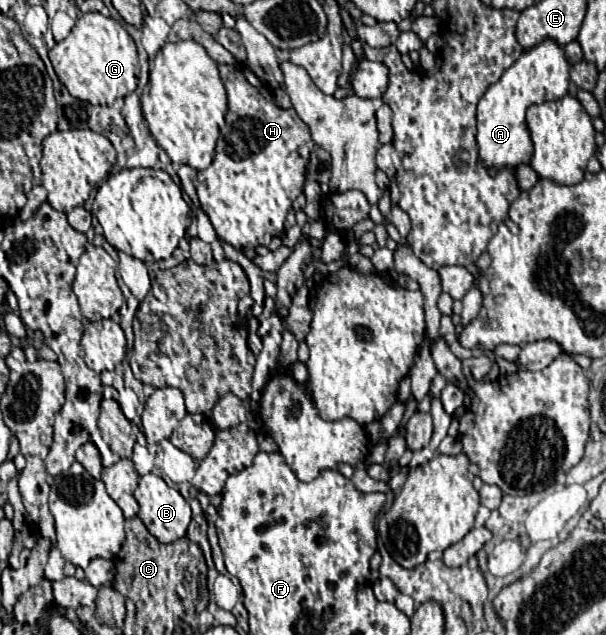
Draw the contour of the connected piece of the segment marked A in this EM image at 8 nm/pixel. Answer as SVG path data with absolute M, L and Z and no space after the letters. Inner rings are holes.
M544 39L530 51L524 51L520 59L504 71L504 75L486 89L484 97L478 101L478 157L490 175L500 169L514 169L518 165L528 165L532 159L532 141L528 137L528 127L524 121L526 109L534 103L556 101L564 97L570 89L570 65L564 57L564 49L552 41Z

